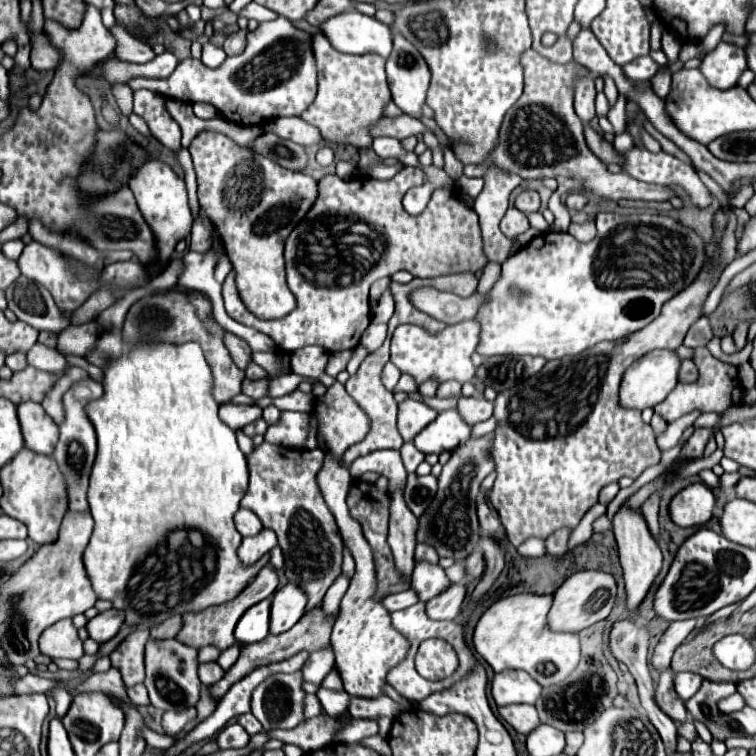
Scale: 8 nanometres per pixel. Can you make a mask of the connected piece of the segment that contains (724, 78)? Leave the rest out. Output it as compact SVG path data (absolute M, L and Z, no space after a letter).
M719 42L719 46L703 58L701 66L701 72L709 80L709 84L721 90L735 86L743 70L747 70L743 48L725 42Z

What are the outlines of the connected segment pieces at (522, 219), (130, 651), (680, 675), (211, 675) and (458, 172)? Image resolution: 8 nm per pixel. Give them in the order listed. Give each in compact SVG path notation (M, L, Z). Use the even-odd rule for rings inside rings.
M509 208L507 214L501 220L501 230L503 230L505 236L509 236L511 240L515 240L519 234L523 234L523 232L529 230L529 220L517 208Z
M135 628L113 652L111 652L111 664L117 668L123 676L123 684L126 688L133 687L145 678L145 666L143 666L143 650L145 642L149 640L147 628Z
M677 672L673 678L675 692L683 702L687 702L701 688L701 682L703 682L703 678L697 674L691 674L691 672Z
M205 662L205 664L199 664L199 678L205 686L211 686L215 682L221 680L221 668L217 662Z
M444 147L444 170L454 180L463 175L464 166L450 148Z

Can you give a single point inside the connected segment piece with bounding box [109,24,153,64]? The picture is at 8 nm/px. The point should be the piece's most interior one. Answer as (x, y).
(129, 49)

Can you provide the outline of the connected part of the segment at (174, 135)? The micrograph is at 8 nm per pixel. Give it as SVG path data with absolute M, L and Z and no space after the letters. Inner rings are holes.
M137 90L133 100L133 114L141 116L147 122L151 134L161 144L169 146L169 150L179 148L181 130L179 130L179 124L169 116L163 104L163 96L157 96L155 92L149 92L149 90Z

